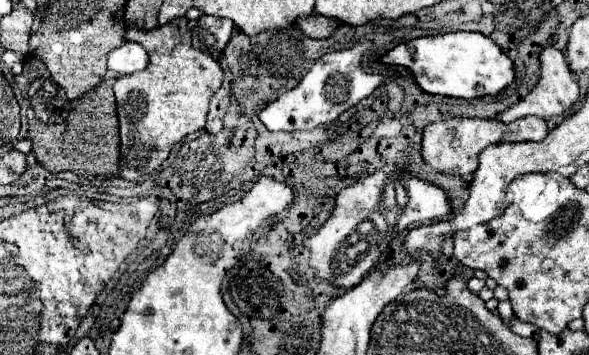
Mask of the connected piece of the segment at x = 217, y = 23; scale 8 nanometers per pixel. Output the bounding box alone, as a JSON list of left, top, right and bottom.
[192,16,232,58]

